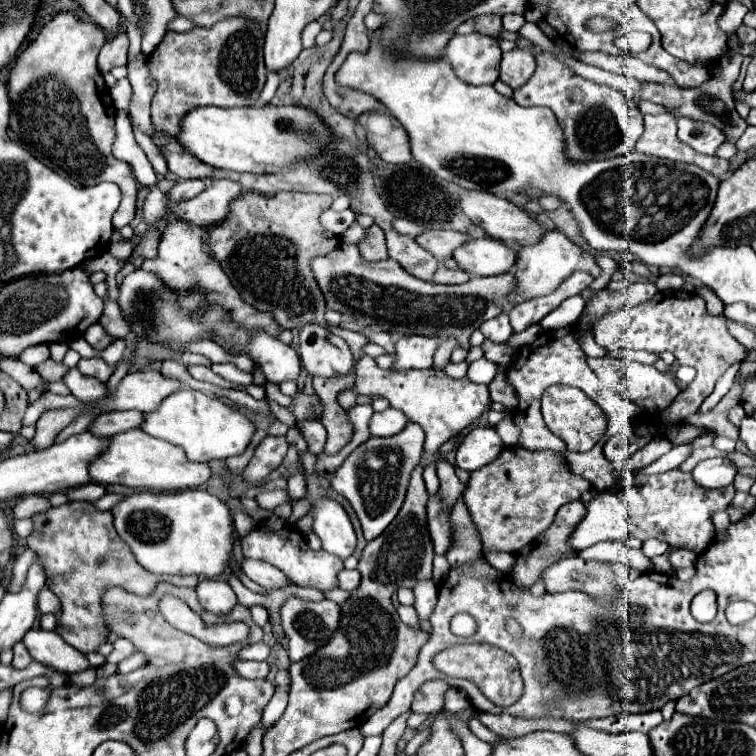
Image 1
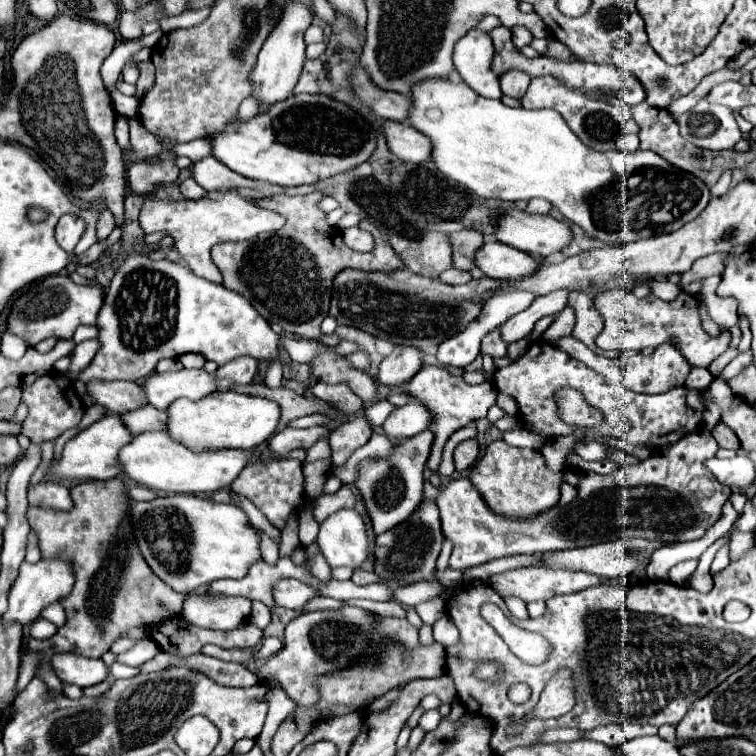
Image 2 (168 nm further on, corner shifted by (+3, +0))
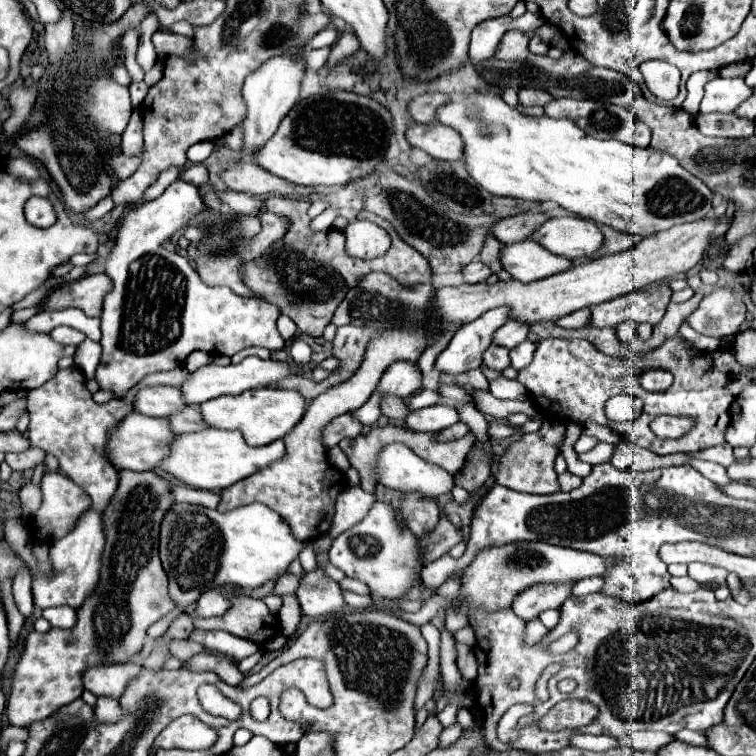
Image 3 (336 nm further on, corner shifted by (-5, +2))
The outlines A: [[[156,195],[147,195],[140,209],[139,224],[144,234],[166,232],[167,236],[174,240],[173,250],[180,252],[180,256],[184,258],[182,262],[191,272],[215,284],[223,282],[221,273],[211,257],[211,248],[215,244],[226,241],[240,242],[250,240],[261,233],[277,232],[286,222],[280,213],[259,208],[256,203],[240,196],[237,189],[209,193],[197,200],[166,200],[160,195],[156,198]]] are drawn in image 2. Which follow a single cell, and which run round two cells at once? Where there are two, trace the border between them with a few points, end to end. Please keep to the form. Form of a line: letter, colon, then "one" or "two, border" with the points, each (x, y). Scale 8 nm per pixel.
A: one

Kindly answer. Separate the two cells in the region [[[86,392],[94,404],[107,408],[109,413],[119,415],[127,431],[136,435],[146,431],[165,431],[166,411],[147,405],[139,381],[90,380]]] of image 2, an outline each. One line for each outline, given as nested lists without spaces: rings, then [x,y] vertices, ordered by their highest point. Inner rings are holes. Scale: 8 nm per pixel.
[[[94,379],[87,381],[86,392],[94,400],[94,404],[107,408],[109,413],[115,415],[147,405],[139,381]]]
[[[145,405],[119,415],[127,431],[136,435],[146,431],[165,431],[167,422],[166,411]]]

